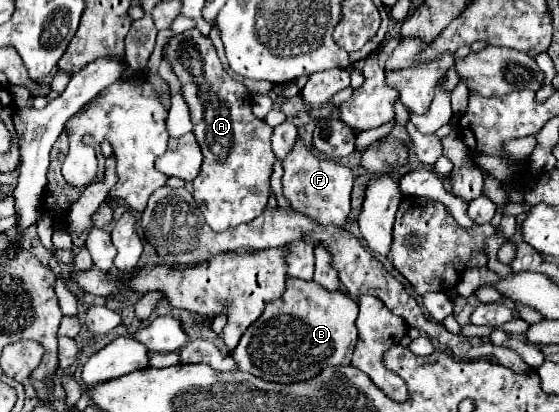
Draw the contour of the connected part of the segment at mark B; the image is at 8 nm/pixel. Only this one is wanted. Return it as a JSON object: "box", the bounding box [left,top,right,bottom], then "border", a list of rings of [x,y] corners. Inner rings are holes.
{"box":[232,278,358,384],"border":[[[288,278],[286,292],[280,298],[272,300],[264,308],[262,316],[254,324],[250,324],[250,328],[240,338],[240,344],[234,348],[232,358],[236,360],[238,370],[250,372],[252,376],[258,376],[262,380],[270,380],[278,384],[306,382],[318,376],[326,366],[348,366],[350,364],[354,344],[358,342],[358,330],[354,326],[356,316],[358,316],[358,304],[344,292],[340,290],[330,292],[316,282],[302,282],[296,278]]]}

